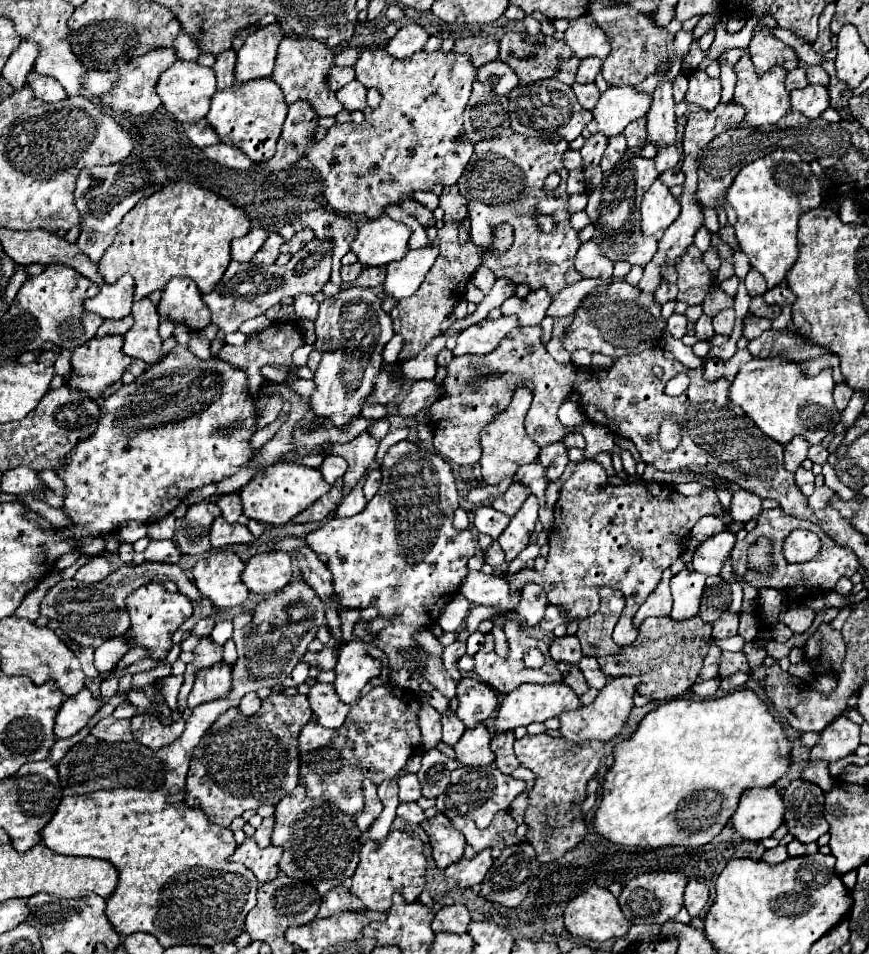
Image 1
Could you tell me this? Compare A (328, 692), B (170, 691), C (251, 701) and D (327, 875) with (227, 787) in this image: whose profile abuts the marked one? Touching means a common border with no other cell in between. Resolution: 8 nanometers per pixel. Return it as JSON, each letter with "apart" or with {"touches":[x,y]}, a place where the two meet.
{"A":{"touches":[309,704]},"B":"apart","C":{"touches":[252,714]},"D":{"touches":[286,794]}}

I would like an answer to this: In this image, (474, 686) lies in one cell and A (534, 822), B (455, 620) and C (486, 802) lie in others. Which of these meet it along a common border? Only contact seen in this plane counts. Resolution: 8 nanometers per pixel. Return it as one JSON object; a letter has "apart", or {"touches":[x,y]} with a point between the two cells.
{"A":"apart","B":"apart","C":"apart"}

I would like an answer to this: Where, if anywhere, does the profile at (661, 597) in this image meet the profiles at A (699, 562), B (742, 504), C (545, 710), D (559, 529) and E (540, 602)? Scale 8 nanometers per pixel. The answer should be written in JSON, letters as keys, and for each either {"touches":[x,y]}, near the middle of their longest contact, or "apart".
{"A":"apart","B":"apart","C":"apart","D":{"touches":[646,598]},"E":"apart"}

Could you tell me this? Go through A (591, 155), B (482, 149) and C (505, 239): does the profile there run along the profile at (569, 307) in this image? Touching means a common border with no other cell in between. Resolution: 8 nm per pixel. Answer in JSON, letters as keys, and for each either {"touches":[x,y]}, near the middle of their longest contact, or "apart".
{"A":"apart","B":{"touches":[567,286]},"C":"apart"}

